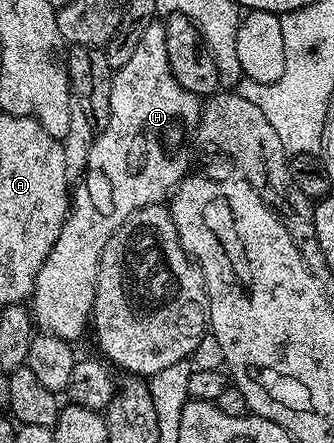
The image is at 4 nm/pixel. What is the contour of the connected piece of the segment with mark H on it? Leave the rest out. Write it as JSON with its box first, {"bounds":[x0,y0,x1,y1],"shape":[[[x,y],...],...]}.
{"bounds":[29,19,201,343],"shape":[[[157,19],[149,27],[145,27],[145,35],[141,35],[129,63],[114,70],[109,95],[109,127],[105,127],[105,131],[96,136],[89,151],[87,170],[76,184],[80,185],[76,189],[74,186],[61,235],[57,235],[53,251],[49,251],[45,263],[41,263],[41,271],[37,271],[29,308],[34,324],[42,332],[52,333],[72,343],[78,342],[78,337],[86,329],[88,332],[89,318],[95,307],[101,255],[109,239],[115,234],[117,227],[121,227],[121,223],[129,219],[129,215],[144,209],[146,205],[166,202],[173,191],[178,189],[179,182],[188,176],[187,153],[183,150],[183,144],[187,141],[187,129],[194,130],[200,124],[200,112],[201,98],[185,91],[185,87],[177,83],[169,67],[169,51],[165,51],[165,24]]]}

